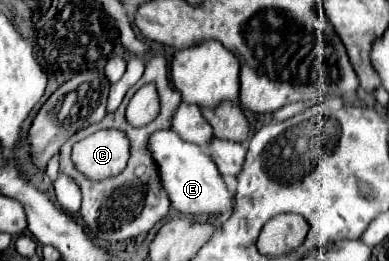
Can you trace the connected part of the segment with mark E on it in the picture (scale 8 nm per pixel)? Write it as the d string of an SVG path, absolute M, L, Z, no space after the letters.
M161 130L151 136L149 148L151 148L153 160L161 168L163 186L169 192L171 206L177 212L191 214L191 216L217 216L225 220L235 210L233 192L223 182L217 170L217 164L211 160L211 156L201 146L183 140L173 130Z

